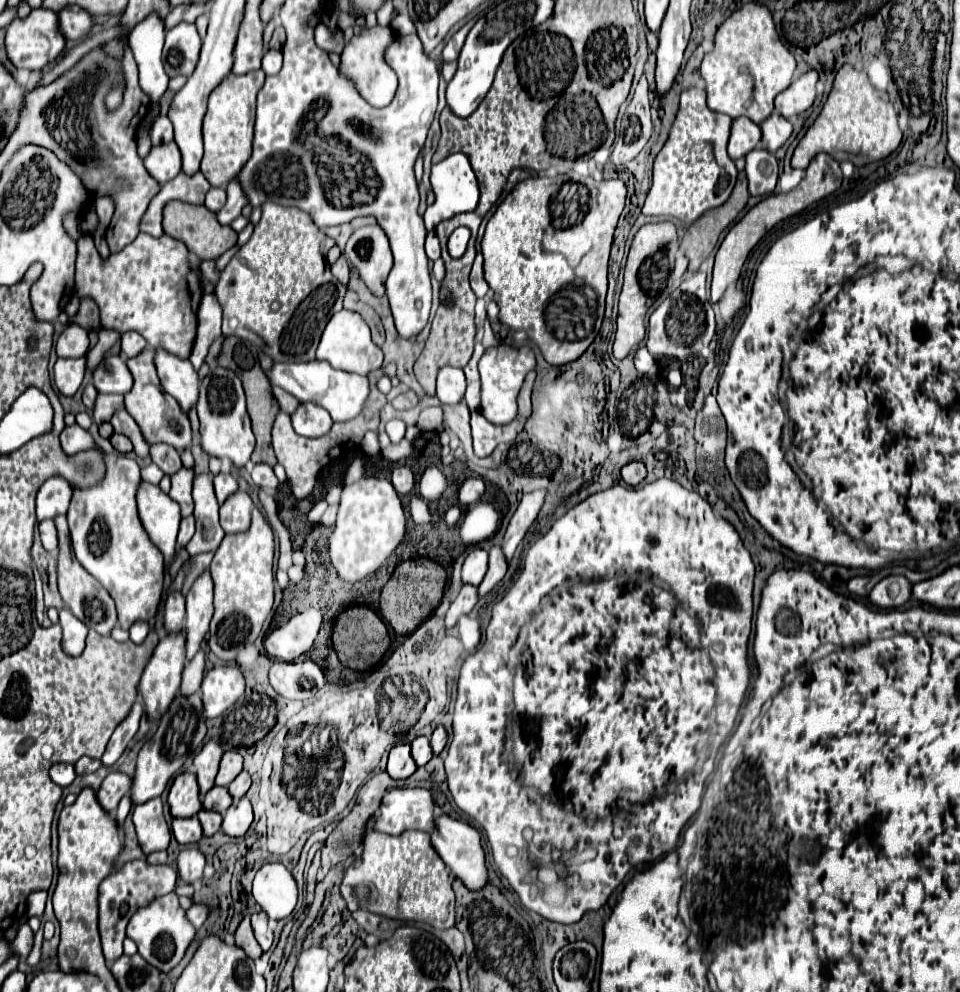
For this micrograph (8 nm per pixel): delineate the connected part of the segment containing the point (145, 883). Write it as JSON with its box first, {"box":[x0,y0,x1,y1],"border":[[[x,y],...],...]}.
{"box":[98,852,178,966],"border":[[[171,852],[166,864],[152,865],[146,860],[130,860],[120,870],[104,878],[104,882],[100,884],[98,888],[98,930],[100,930],[102,950],[104,950],[104,958],[108,966],[112,966],[112,962],[122,956],[126,924],[134,916],[134,912],[138,912],[142,906],[152,902],[152,898],[158,898],[174,890],[178,878],[177,871],[172,866],[175,861]]]}

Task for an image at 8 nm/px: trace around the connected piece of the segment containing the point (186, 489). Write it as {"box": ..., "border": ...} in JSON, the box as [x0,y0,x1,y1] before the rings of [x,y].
{"box":[170,468,194,516],"border":[[[180,468],[174,476],[172,476],[172,488],[170,488],[170,498],[176,500],[182,508],[182,516],[190,516],[194,502],[192,502],[192,478],[194,478],[194,470],[188,468]]]}

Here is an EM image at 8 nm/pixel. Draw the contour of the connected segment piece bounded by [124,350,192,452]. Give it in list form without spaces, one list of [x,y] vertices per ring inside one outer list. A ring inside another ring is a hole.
[[[144,350],[138,358],[130,358],[128,360],[128,370],[134,376],[134,388],[124,396],[124,406],[128,410],[128,414],[136,420],[136,424],[140,426],[144,440],[152,446],[156,442],[164,442],[176,450],[188,450],[192,444],[192,428],[190,428],[190,420],[184,414],[184,410],[180,408],[180,404],[166,394],[160,388],[160,380],[154,368],[154,352],[152,350]]]

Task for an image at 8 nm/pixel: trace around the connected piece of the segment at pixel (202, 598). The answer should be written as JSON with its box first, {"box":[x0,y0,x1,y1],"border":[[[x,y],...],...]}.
{"box":[186,570,212,662],"border":[[[208,570],[194,582],[186,596],[186,660],[190,662],[196,652],[200,650],[200,644],[204,640],[204,634],[208,632],[208,624],[212,620],[212,578]]]}

